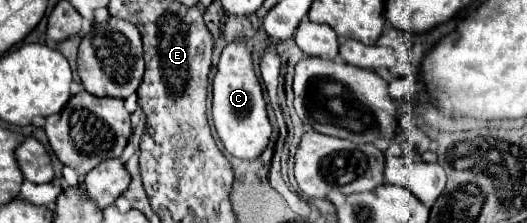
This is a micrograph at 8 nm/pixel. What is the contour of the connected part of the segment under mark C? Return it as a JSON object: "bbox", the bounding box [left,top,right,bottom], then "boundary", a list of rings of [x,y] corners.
{"bbox":[213,38,271,160],"boundary":[[[245,38],[229,42],[221,52],[217,74],[213,78],[213,122],[225,150],[237,158],[255,160],[269,144],[271,124],[267,118],[261,84],[253,72],[251,48]]]}

